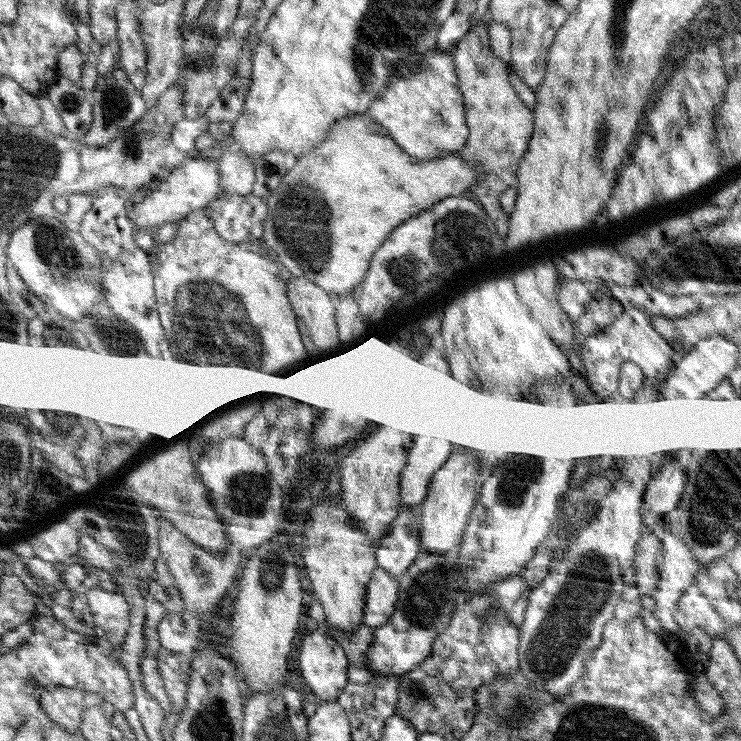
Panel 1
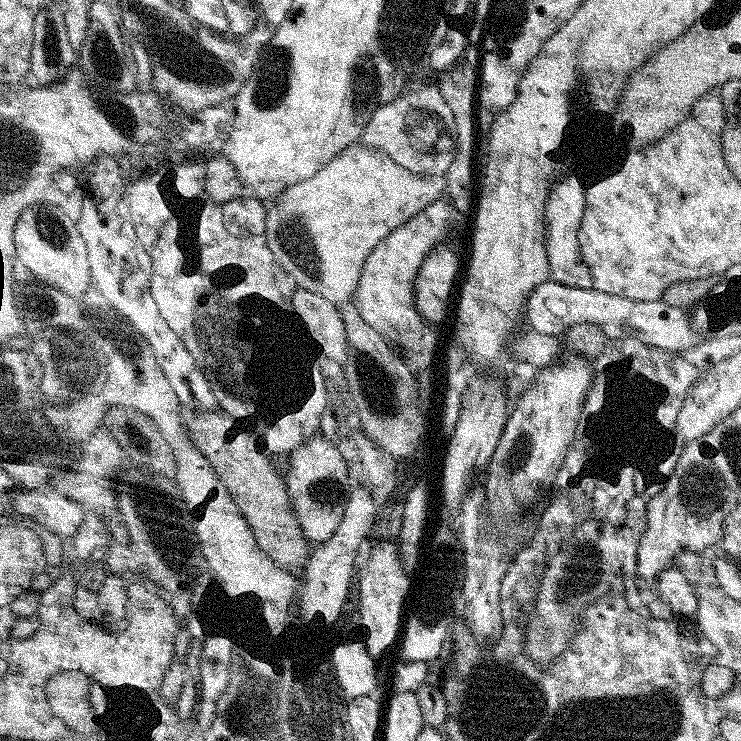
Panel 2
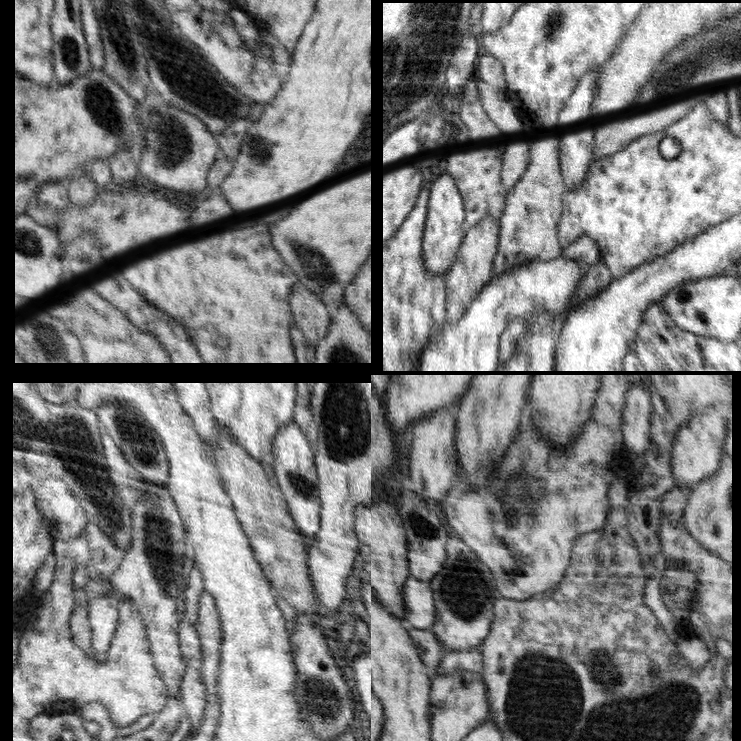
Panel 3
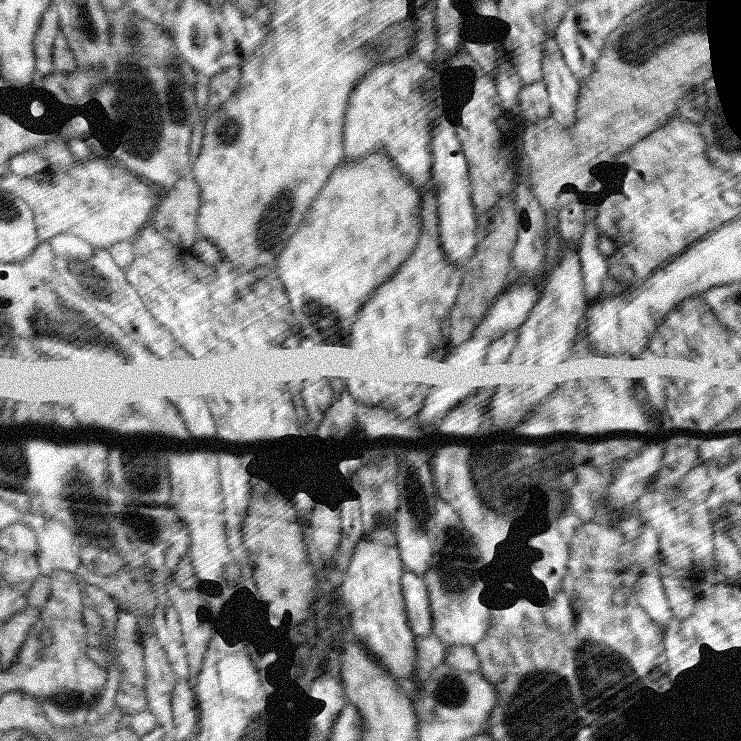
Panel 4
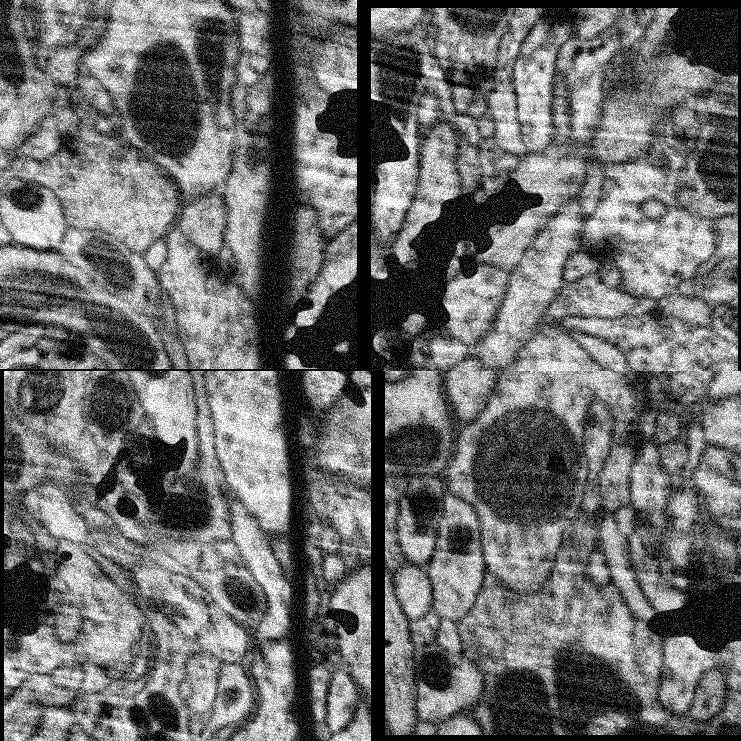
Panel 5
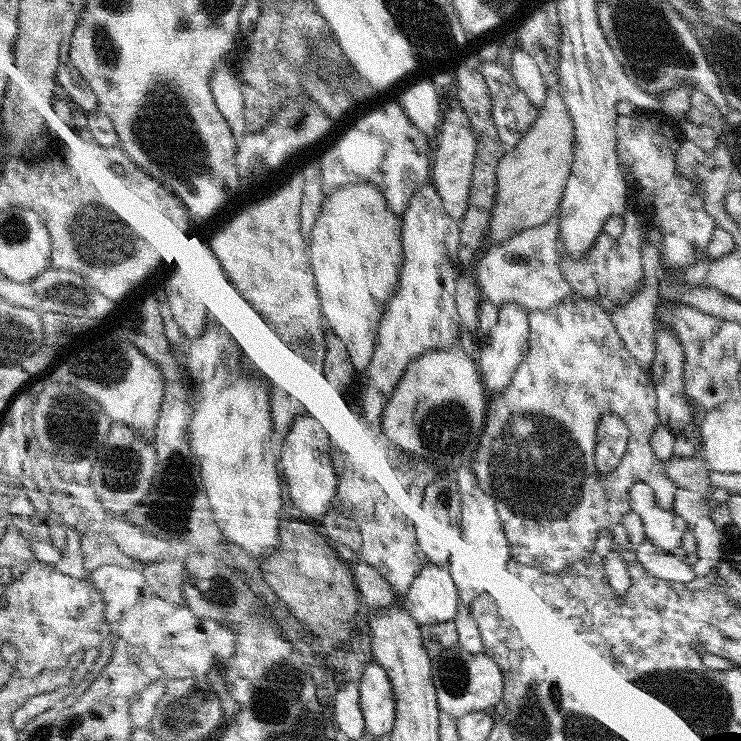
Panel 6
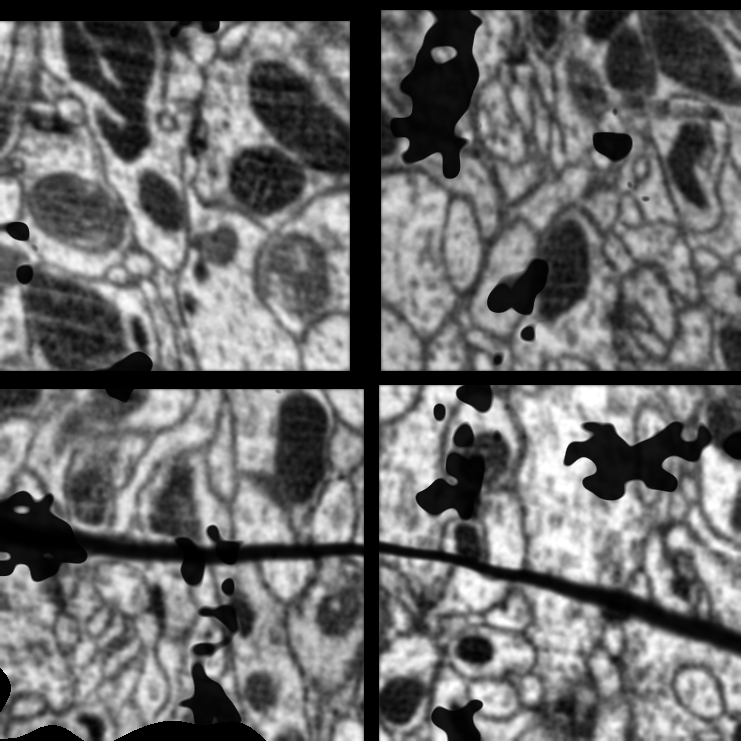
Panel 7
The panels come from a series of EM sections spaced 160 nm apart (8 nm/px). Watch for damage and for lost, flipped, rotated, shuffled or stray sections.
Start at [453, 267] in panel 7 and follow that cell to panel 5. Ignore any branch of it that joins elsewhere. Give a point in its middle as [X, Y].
[440, 188]

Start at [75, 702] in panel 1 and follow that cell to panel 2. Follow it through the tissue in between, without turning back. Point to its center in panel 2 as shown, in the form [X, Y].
[68, 690]

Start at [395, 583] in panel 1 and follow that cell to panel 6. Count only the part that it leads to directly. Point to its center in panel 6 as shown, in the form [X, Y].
[436, 598]

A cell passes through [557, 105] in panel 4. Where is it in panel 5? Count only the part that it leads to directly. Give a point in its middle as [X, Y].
[535, 68]

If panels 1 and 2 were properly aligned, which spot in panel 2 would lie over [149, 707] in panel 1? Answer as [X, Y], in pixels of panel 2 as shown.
[176, 692]

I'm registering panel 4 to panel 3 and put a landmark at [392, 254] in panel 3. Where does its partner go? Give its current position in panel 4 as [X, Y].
[393, 280]

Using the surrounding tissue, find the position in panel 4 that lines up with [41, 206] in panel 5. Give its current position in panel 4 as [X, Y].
[11, 210]

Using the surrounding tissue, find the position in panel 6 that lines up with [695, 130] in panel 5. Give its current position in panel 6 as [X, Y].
[717, 99]

